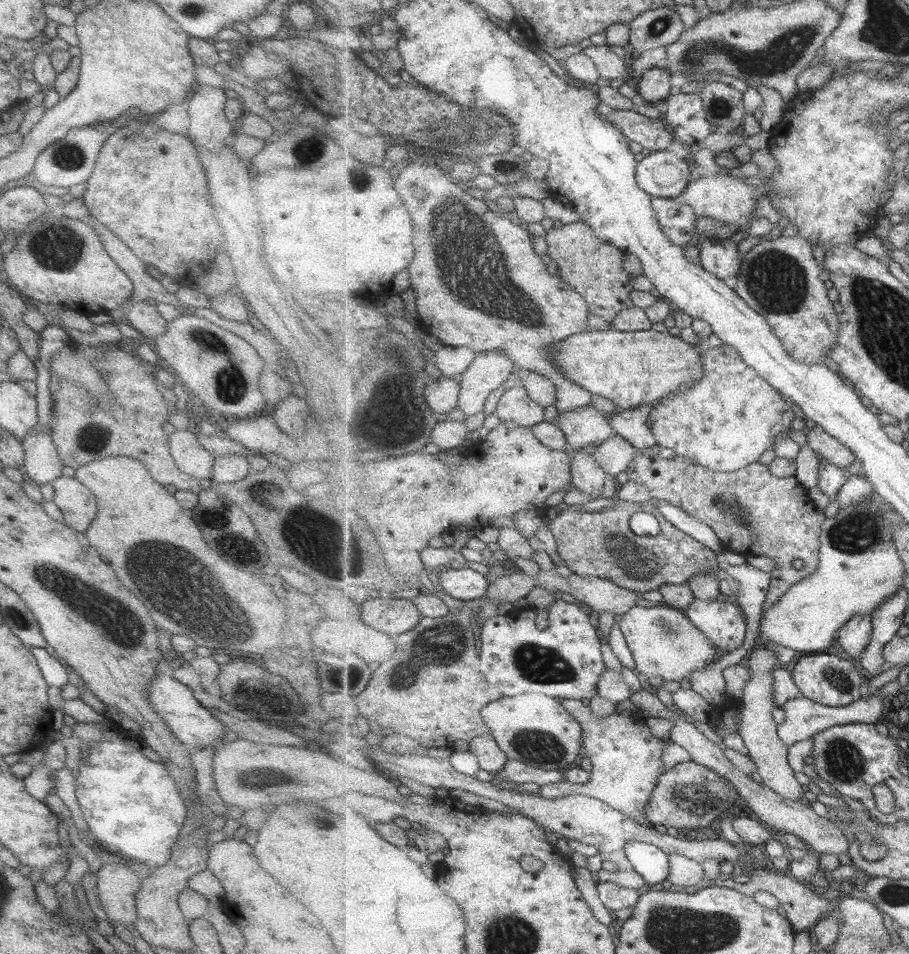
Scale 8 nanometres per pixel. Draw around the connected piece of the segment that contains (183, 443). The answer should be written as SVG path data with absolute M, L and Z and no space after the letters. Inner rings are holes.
M175 429L167 436L167 445L175 466L181 472L196 479L209 479L214 456L198 443L195 433Z

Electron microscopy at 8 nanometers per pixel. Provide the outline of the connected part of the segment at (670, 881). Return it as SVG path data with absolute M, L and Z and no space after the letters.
M682 854L669 855L671 873L666 880L666 886L674 889L676 886L697 886L707 879L703 865Z

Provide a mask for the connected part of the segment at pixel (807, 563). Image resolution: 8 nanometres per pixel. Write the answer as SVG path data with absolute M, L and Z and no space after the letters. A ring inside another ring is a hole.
M641 452L635 454L626 473L628 480L649 487L652 497L667 499L671 504L683 508L689 515L711 526L726 550L743 556L770 556L776 562L776 570L772 573L772 585L763 606L764 610L775 607L794 585L812 576L820 568L822 550L820 534L827 517L823 510L819 510L811 499L806 497L806 489L796 477L776 477L769 469L769 465L759 462L735 472L722 473L701 466L697 461L687 457L676 455L673 459L665 459L658 454L648 455Z

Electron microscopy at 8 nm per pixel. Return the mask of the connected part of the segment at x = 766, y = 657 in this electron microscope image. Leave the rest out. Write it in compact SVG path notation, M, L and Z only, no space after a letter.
M765 642L757 643L750 650L744 662L751 670L751 681L743 688L744 696L740 700L743 713L740 734L749 748L751 759L755 762L758 774L762 777L764 784L781 796L799 802L803 798L803 786L795 778L789 758L787 758L787 745L781 740L779 732L777 732L777 721L773 717L774 711L779 708L776 704L775 677L773 677L773 672L780 666L777 652L771 650Z

